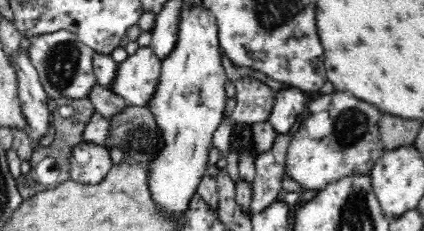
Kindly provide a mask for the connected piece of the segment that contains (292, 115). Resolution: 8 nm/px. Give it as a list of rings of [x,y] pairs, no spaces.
[[[283,87],[276,93],[273,109],[268,122],[277,131],[277,136],[286,135],[300,123],[304,115],[307,93],[297,88]]]

